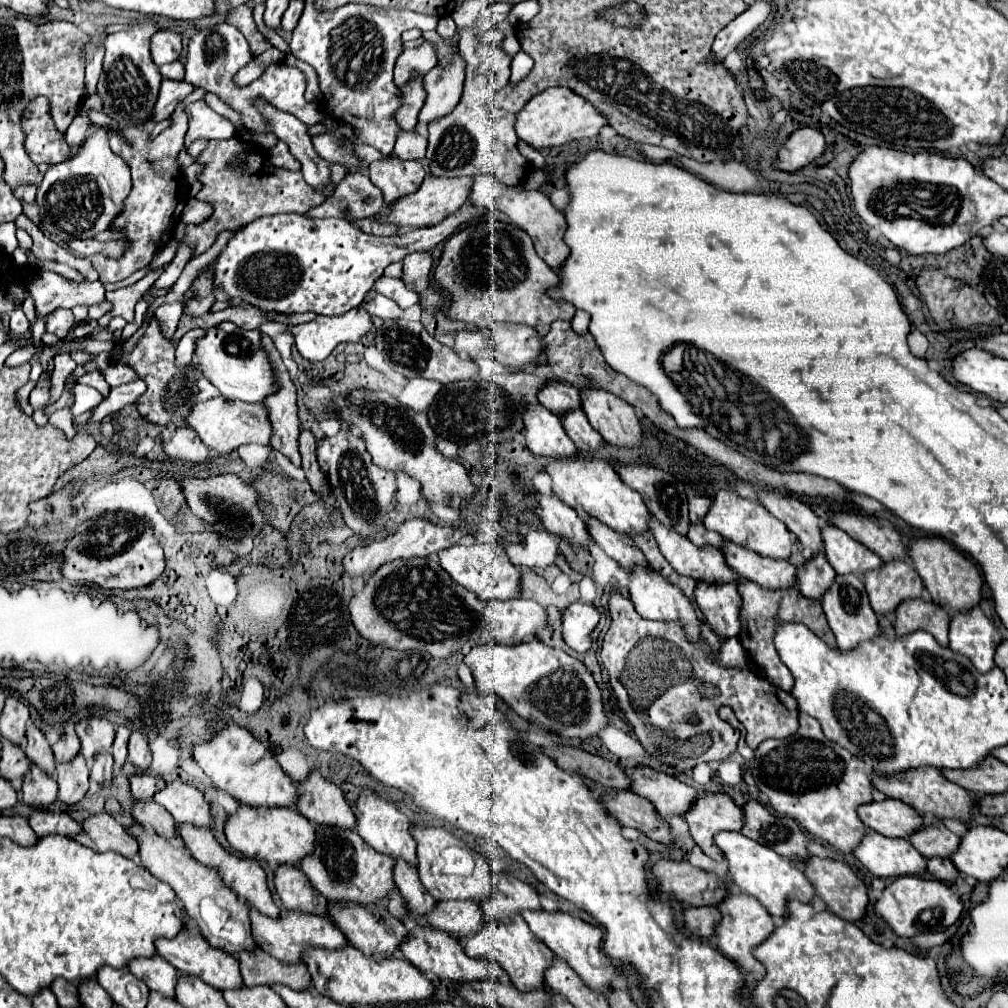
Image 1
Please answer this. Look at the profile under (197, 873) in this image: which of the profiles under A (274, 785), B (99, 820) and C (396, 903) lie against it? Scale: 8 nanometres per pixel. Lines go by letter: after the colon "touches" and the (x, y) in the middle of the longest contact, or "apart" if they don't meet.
A: apart
B: touches (136, 839)
C: apart

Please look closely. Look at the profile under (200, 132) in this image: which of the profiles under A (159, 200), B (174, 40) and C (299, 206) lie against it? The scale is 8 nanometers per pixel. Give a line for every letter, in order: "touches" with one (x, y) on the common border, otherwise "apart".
A: touches (187, 118)
B: apart
C: touches (222, 139)

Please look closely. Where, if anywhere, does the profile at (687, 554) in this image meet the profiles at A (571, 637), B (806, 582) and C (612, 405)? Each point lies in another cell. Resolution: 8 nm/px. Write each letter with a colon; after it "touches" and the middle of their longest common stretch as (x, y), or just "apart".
A: apart
B: apart
C: apart

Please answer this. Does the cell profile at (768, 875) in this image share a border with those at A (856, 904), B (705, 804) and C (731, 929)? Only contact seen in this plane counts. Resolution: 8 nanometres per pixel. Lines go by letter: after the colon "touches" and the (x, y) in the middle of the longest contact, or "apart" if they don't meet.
A: touches (808, 880)
B: touches (716, 844)
C: touches (753, 897)

